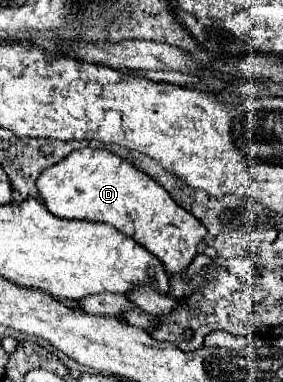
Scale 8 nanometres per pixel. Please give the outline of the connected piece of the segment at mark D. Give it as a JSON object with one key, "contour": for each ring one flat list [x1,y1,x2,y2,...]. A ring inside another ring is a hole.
{"contour":[[86,147,72,151,60,163,48,167,36,179,36,187,52,215,116,227,156,255,164,263,168,275,176,275,190,265,198,253,196,247,206,235,206,227,202,227,194,215,178,207,154,179,106,149]]}

